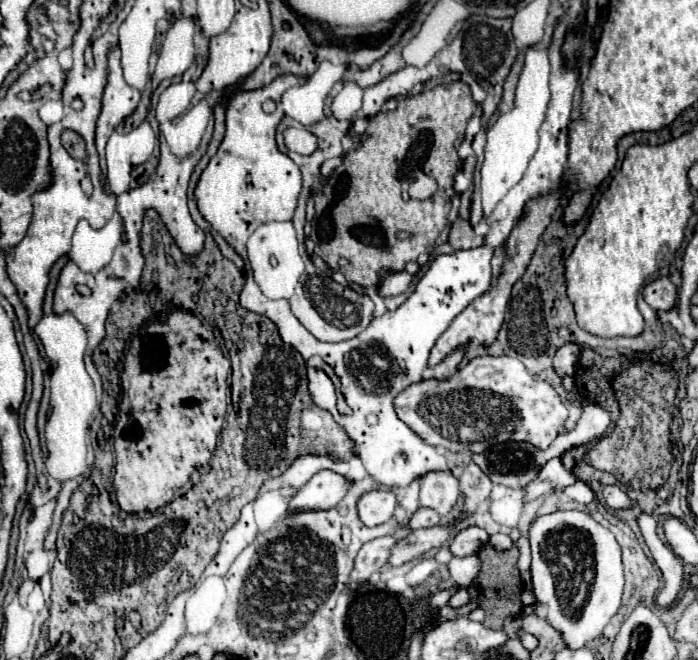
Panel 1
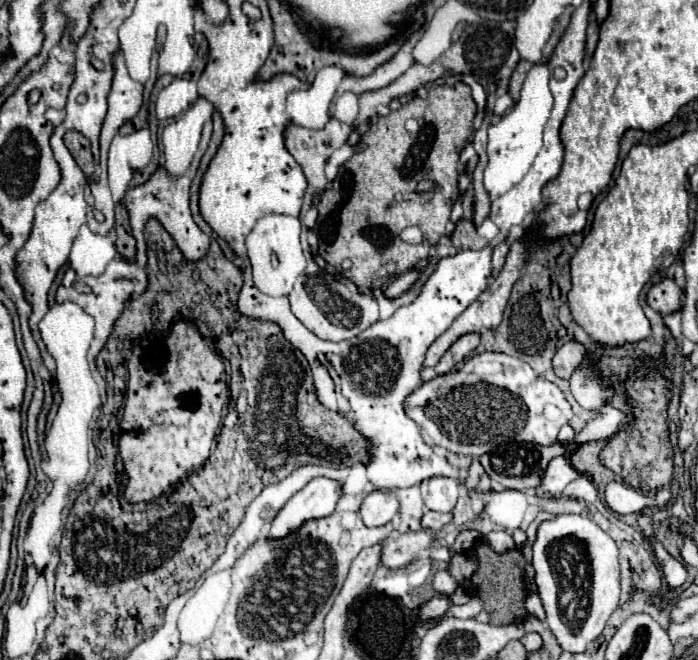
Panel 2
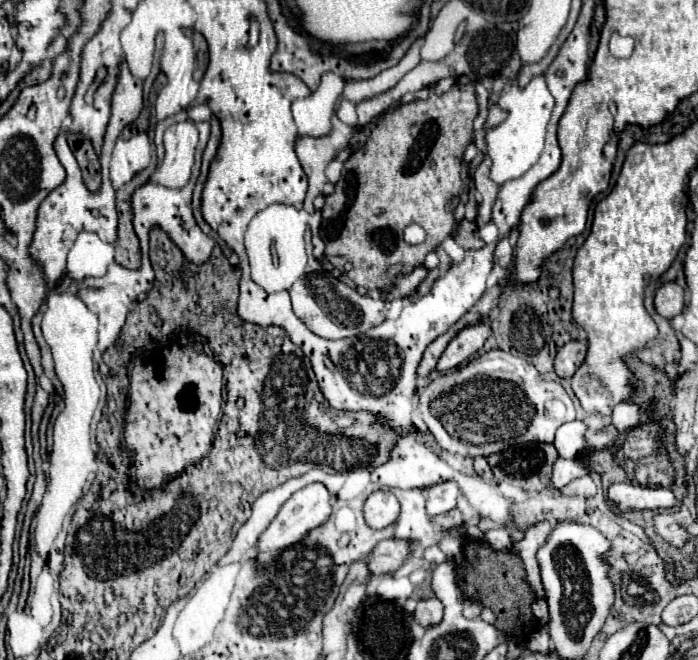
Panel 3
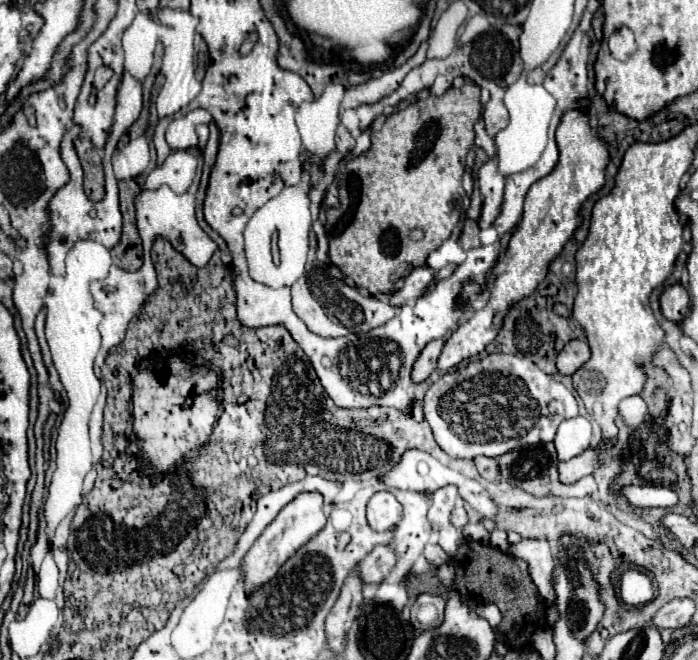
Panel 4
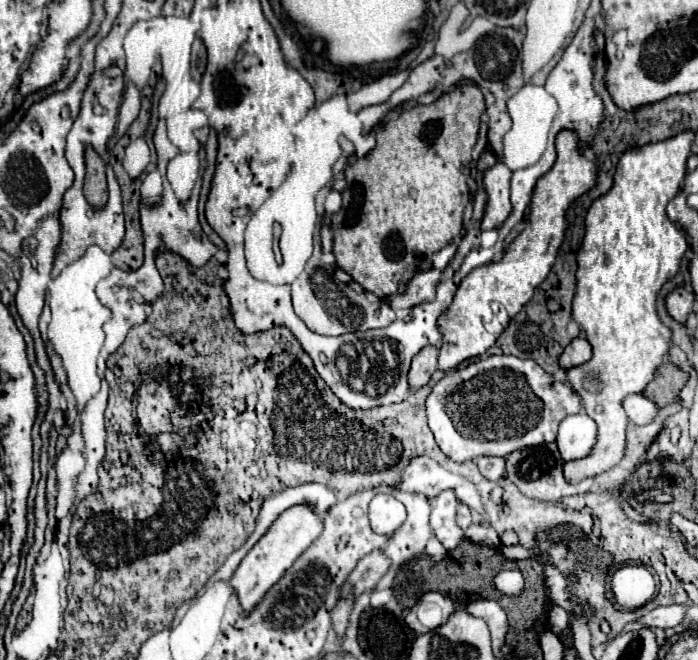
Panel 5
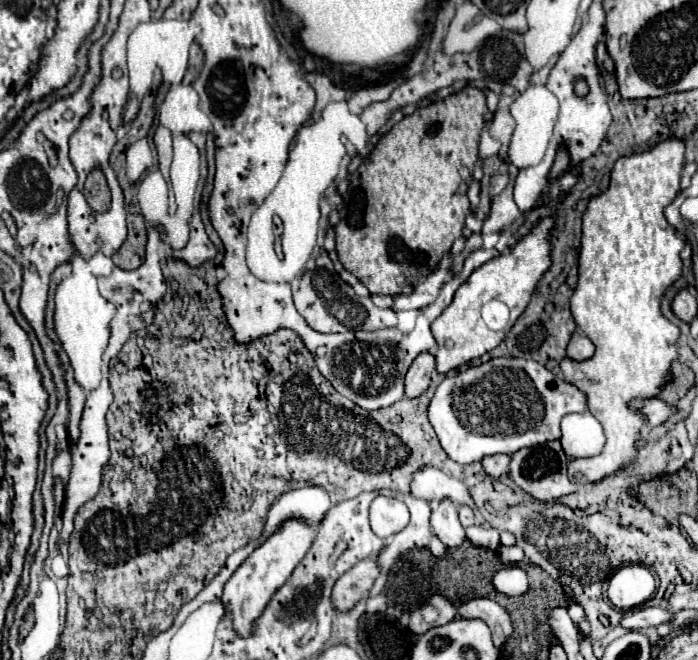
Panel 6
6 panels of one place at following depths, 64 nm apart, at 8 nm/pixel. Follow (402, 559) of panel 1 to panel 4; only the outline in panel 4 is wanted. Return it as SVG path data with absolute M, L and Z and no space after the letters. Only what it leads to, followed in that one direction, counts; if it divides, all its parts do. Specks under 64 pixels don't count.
M376 546L358 564L358 572L360 572L360 578L364 580L364 584L378 584L390 574L394 564L396 564L394 552L388 546Z

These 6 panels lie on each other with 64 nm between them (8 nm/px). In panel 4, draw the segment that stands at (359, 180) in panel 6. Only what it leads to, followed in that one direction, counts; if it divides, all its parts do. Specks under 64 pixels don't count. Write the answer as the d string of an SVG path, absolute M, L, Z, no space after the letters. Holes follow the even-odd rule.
M474 82L464 84L464 88L450 88L440 98L428 96L426 100L418 100L416 104L410 104L404 110L390 114L382 130L372 132L372 148L344 164L344 180L340 184L340 208L328 208L326 230L330 240L330 260L342 270L344 276L352 278L356 286L366 288L370 294L394 292L394 278L406 276L396 272L426 266L428 254L450 238L452 230L460 224L464 160L466 152L474 144L474 124L480 114L480 88ZM414 228L420 228L424 232L422 240L410 238L410 232Z

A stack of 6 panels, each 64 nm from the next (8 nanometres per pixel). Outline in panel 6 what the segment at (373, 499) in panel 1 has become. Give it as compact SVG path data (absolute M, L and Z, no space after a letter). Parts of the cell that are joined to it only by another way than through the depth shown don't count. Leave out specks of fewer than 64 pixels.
M378 496L370 506L370 524L376 536L388 538L398 534L408 526L410 512L406 504L398 498Z

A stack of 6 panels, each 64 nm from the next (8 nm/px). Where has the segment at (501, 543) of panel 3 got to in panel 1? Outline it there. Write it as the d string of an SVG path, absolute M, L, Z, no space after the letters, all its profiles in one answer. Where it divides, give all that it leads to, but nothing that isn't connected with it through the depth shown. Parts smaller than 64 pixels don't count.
M492 534L492 536L488 538L488 542L490 542L496 550L508 550L508 548L514 546L508 534Z

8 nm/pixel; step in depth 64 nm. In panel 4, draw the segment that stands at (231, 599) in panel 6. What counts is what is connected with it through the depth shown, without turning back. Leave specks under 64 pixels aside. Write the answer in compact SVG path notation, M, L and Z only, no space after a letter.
M318 492L300 494L290 504L286 504L242 560L244 590L248 592L248 596L256 588L260 588L260 584L266 584L268 580L272 580L278 574L278 570L282 568L282 564L286 560L290 560L304 544L308 544L308 540L312 536L316 536L316 532L320 532L324 528L324 524L326 524L326 516L322 512L322 496Z

